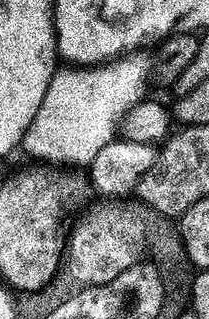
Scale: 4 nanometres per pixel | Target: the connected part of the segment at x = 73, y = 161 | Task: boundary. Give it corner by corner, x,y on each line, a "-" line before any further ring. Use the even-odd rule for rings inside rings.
136,57
95,68
64,67
57,70
36,119
25,134
23,150
46,163
91,166
100,151
115,142
117,121
141,102
149,73
151,76
151,68
149,71

